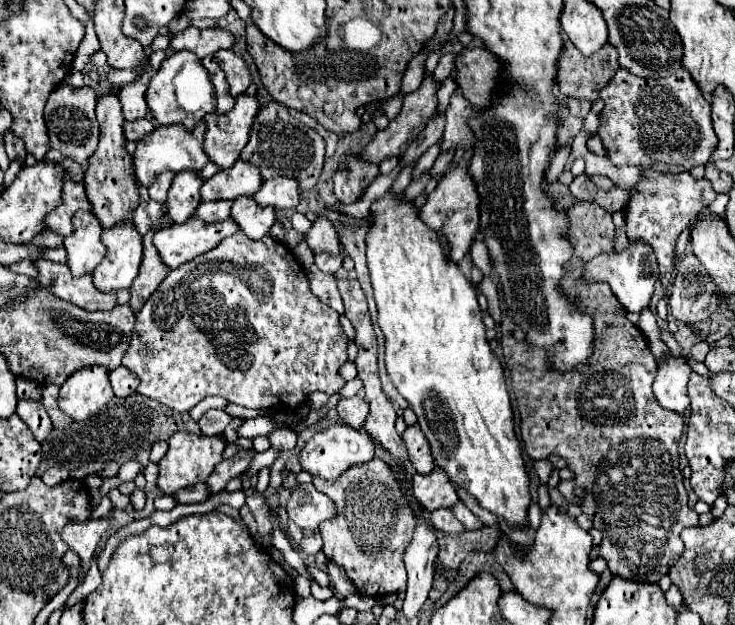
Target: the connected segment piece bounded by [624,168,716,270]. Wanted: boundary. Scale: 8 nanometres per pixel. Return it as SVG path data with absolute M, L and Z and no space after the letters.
M644 168L640 182L630 190L630 200L624 208L626 234L630 242L644 242L652 246L660 268L666 270L674 264L674 246L682 230L688 224L692 224L698 218L698 214L714 202L714 198L716 192L710 180L706 178L696 180L690 172L662 174L662 172L654 172L652 168Z

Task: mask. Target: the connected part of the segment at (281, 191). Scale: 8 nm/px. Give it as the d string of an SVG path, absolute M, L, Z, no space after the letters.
M276 176L262 184L262 188L254 194L254 200L260 206L272 206L278 210L290 210L298 206L298 180L288 176Z

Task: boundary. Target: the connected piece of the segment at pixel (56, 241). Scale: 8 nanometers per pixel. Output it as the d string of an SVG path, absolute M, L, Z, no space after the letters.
M44 230L44 232L40 232L40 236L34 242L40 244L42 248L58 248L58 246L62 246L64 238L52 230Z

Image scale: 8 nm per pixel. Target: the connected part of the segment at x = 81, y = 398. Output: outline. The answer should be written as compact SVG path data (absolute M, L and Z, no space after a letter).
M86 366L76 370L76 374L72 374L60 388L60 410L76 422L98 412L114 398L108 374L110 370L106 366Z

